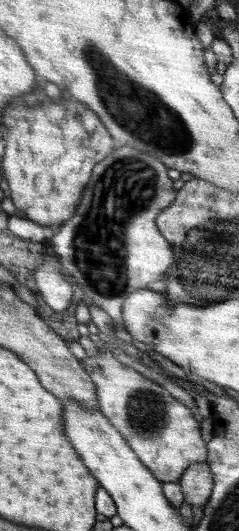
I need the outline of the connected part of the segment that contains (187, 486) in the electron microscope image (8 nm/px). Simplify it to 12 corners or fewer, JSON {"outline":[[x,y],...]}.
{"outline":[[208,463],[179,480],[183,499],[205,506],[214,484]]}

